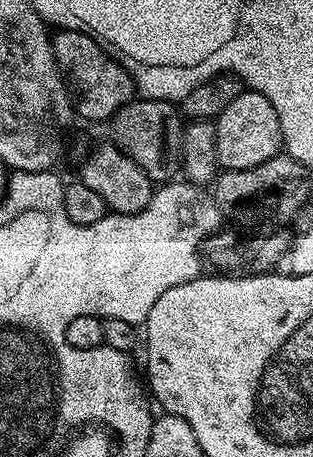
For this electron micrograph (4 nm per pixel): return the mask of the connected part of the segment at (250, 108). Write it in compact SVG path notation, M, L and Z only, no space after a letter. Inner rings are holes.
M243 89L214 120L214 125L217 133L217 161L222 170L253 169L261 165L261 161L269 161L284 150L277 109L273 109L273 105L269 105L269 101L256 91Z

